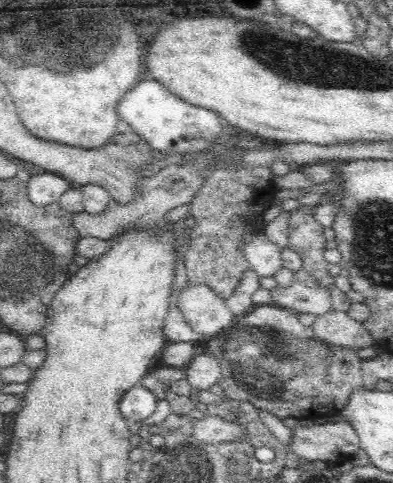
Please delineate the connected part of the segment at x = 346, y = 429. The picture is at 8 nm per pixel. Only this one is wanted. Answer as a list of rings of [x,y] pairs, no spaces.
[[[346,420],[328,421],[326,424],[314,422],[311,426],[293,426],[290,450],[300,459],[318,464],[334,461],[342,454],[354,455],[361,449],[359,437],[354,427]]]

